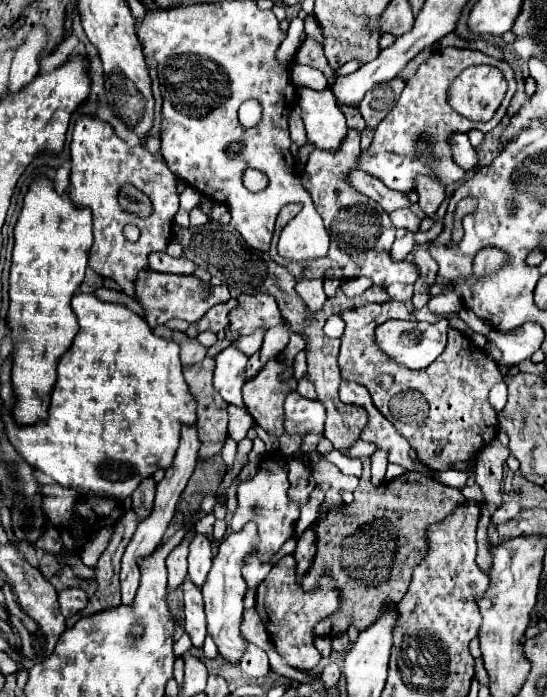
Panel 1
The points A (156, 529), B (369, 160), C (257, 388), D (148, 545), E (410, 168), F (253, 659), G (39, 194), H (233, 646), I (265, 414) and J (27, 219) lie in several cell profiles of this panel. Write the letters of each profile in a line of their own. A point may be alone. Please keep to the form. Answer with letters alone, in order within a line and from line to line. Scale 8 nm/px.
A D
B E
C I
F
G J
H

